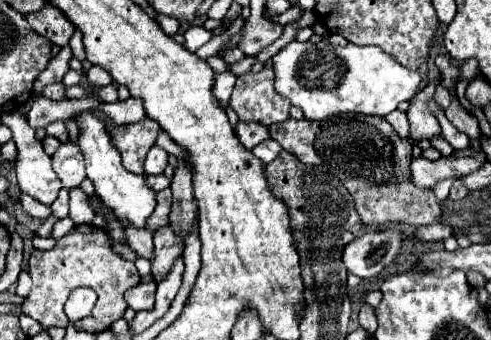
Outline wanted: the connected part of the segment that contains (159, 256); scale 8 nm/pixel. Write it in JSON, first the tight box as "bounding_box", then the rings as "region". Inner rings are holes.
{"bounding_box":[152,224,184,282],"region":[[[170,224],[154,232],[154,268],[152,268],[154,282],[160,282],[170,272],[174,260],[182,252],[184,252],[182,236],[178,236],[174,228],[170,228]]]}

